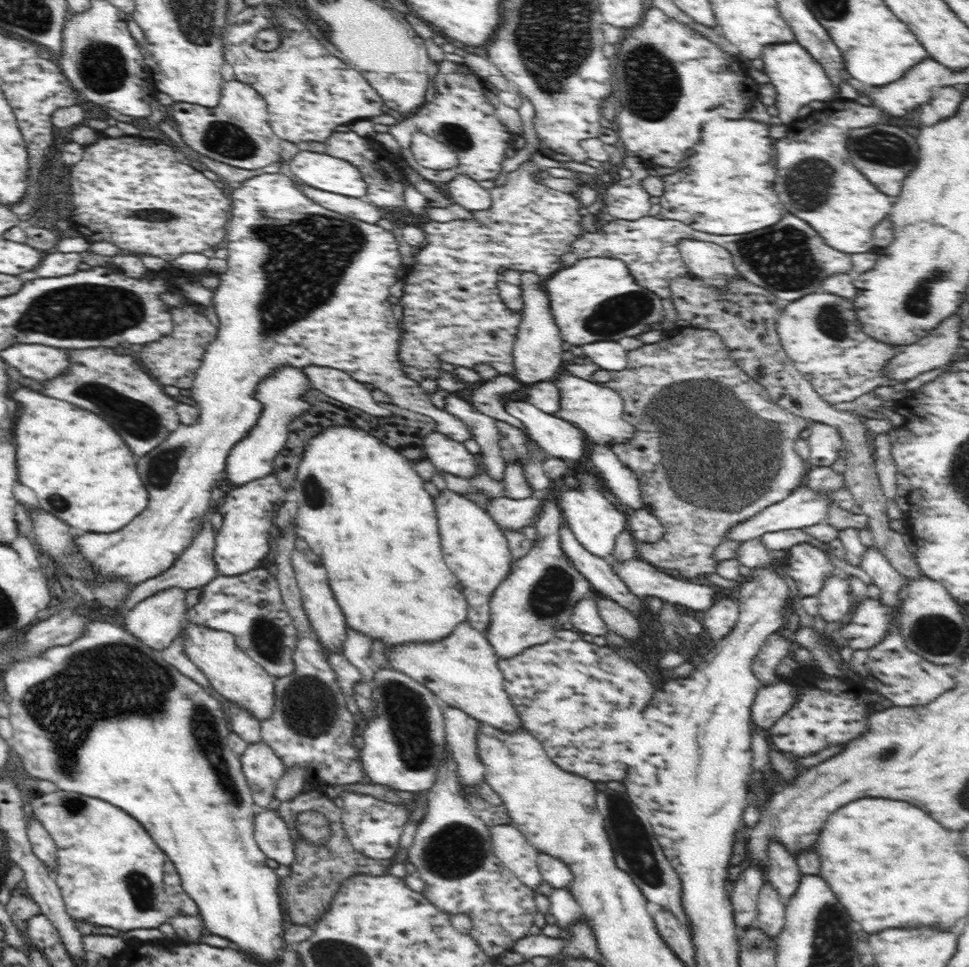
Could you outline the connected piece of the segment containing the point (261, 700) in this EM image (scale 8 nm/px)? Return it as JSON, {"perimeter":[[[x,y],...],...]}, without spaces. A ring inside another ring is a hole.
{"perimeter":[[[188,624],[182,630],[187,659],[206,675],[216,693],[224,698],[229,728],[248,744],[261,741],[260,720],[274,714],[276,677],[267,673],[236,645],[233,635],[212,628]]]}

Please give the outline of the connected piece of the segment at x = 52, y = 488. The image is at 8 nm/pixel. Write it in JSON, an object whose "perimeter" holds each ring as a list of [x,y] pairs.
{"perimeter":[[[30,388],[16,390],[12,398],[18,402],[18,420],[14,426],[18,476],[24,486],[36,492],[41,508],[82,533],[116,532],[146,508],[148,494],[136,472],[134,454],[106,420]]]}

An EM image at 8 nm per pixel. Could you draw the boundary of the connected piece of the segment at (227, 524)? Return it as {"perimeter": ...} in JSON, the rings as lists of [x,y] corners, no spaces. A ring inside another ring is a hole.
{"perimeter":[[[270,473],[264,478],[254,480],[240,488],[226,489],[224,504],[219,512],[223,516],[223,524],[215,534],[214,565],[218,574],[236,576],[260,567],[262,559],[270,552],[270,528],[272,528],[272,512],[276,504],[281,505],[289,498],[289,491]]]}

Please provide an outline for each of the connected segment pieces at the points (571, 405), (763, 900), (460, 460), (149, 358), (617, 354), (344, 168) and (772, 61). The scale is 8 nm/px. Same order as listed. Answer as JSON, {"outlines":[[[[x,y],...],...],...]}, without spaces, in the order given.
{"outlines":[[[[565,371],[558,374],[552,381],[561,394],[560,410],[555,414],[582,430],[586,438],[590,438],[595,445],[608,444],[612,447],[620,443],[627,443],[634,436],[633,424],[625,419],[626,412],[623,410],[623,400],[618,392],[600,383],[570,375]]],[[[768,881],[760,889],[757,908],[758,928],[770,939],[776,939],[785,925],[785,904],[778,891]]],[[[440,432],[425,436],[424,452],[438,471],[444,471],[468,479],[479,471],[475,454],[470,453],[463,443],[456,442]]],[[[184,298],[181,307],[170,307],[168,310],[173,320],[173,329],[166,337],[160,337],[152,342],[150,346],[143,346],[140,352],[140,362],[148,368],[152,376],[160,385],[176,386],[176,388],[191,389],[195,372],[202,364],[203,354],[209,342],[212,342],[217,335],[217,328],[214,327],[204,313],[200,313],[204,306]]],[[[600,341],[586,343],[575,347],[575,353],[582,352],[584,358],[590,359],[594,364],[597,364],[600,369],[612,371],[621,371],[626,368],[628,352],[620,346],[618,341]]],[[[302,150],[292,156],[288,166],[292,174],[311,189],[354,198],[366,195],[367,185],[360,170],[340,158]]],[[[784,42],[777,45],[766,45],[761,59],[764,62],[763,72],[770,78],[777,90],[775,106],[779,110],[778,118],[784,124],[798,119],[798,112],[802,106],[819,100],[828,103],[830,98],[836,98],[833,86],[830,86],[828,74],[822,70],[822,65],[818,61],[814,62],[814,57],[806,52],[798,42]]]]}

